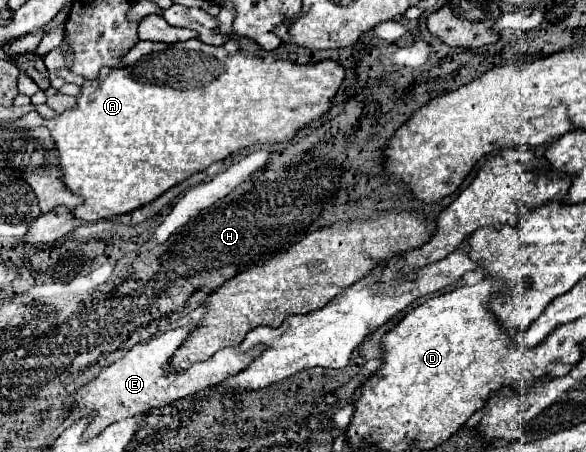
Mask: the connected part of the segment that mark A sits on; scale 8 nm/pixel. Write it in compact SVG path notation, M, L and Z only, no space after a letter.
M188 40L184 44L164 44L164 42L136 42L130 52L126 52L120 60L122 66L116 68L102 68L98 78L88 80L82 88L80 94L76 96L76 106L64 110L62 114L50 118L44 122L44 126L50 130L50 136L56 144L58 150L58 164L60 164L60 172L62 172L62 184L66 186L66 190L78 194L84 198L84 202L80 206L76 206L72 210L74 218L78 220L86 220L86 222L94 222L106 216L118 216L124 212L132 212L148 202L152 202L154 198L158 198L160 194L164 194L168 188L176 186L178 182L190 178L192 174L206 170L212 162L218 162L234 152L238 152L240 148L252 146L252 144L272 144L272 142L284 142L290 140L298 128L304 128L308 122L320 118L324 112L328 112L330 108L330 100L334 98L340 82L344 80L344 68L334 62L334 60L324 60L312 66L298 66L290 60L276 60L276 62L264 62L260 58L248 58L242 56L240 52L236 54L228 54L222 46L208 46L200 40Z

